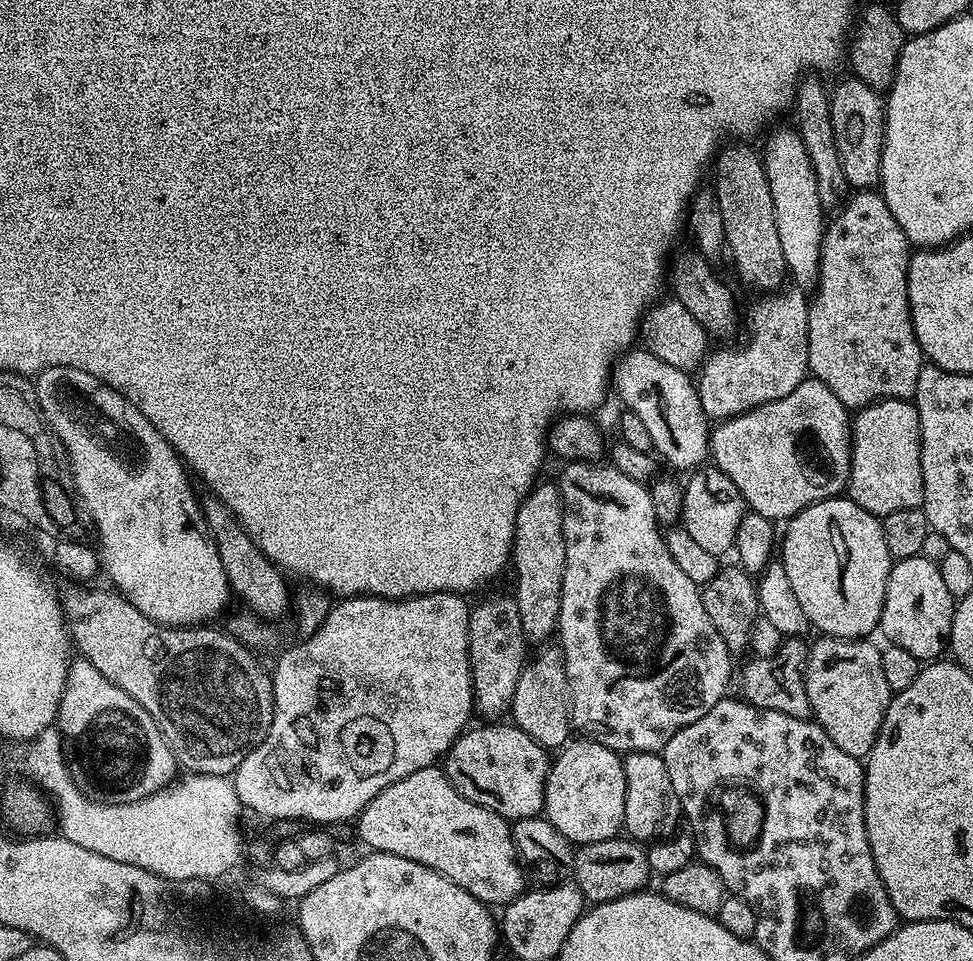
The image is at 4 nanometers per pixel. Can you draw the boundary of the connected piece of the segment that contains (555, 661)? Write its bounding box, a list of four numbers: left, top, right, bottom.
[510,647,574,750]

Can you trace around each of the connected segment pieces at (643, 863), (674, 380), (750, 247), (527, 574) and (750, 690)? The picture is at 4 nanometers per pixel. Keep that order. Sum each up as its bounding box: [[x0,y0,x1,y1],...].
[[572,838,649,905],[610,346,710,470],[712,142,787,292],[511,483,566,641],[734,638,812,720]]

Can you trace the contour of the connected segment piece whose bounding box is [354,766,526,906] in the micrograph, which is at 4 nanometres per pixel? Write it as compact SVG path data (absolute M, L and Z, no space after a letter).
M443 767L414 770L414 774L406 774L406 778L386 786L382 794L375 796L362 809L354 821L354 827L365 849L394 854L398 858L410 858L422 866L434 868L486 905L503 906L518 899L526 890L526 872L520 857L516 855L509 821L497 812L470 802L470 798L462 798L462 794L454 790L445 776Z

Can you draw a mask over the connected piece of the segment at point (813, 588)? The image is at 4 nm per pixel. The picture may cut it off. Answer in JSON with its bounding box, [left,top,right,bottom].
[782,498,893,640]

